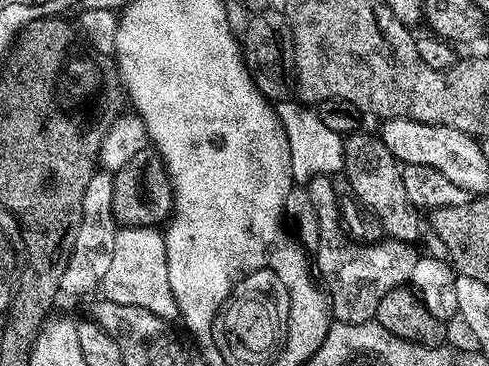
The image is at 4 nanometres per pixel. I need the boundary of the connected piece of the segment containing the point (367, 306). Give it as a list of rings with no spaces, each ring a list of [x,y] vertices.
[[[320,175],[310,177],[307,182],[311,203],[319,219],[315,269],[319,274],[320,284],[327,294],[332,320],[354,325],[376,318],[379,299],[383,299],[387,291],[400,289],[409,281],[411,271],[415,271],[419,253],[418,250],[413,250],[415,248],[412,244],[403,241],[382,239],[371,245],[363,245],[350,239],[341,224],[339,195],[337,199],[333,181],[332,176]]]

